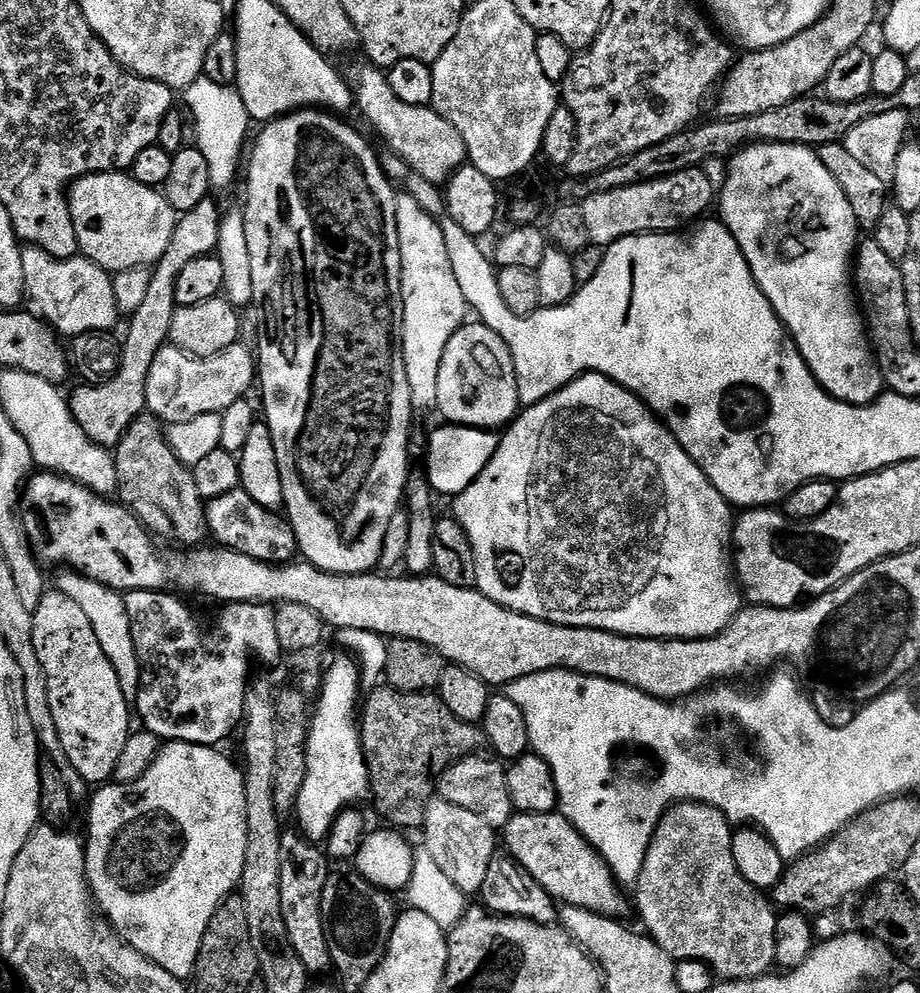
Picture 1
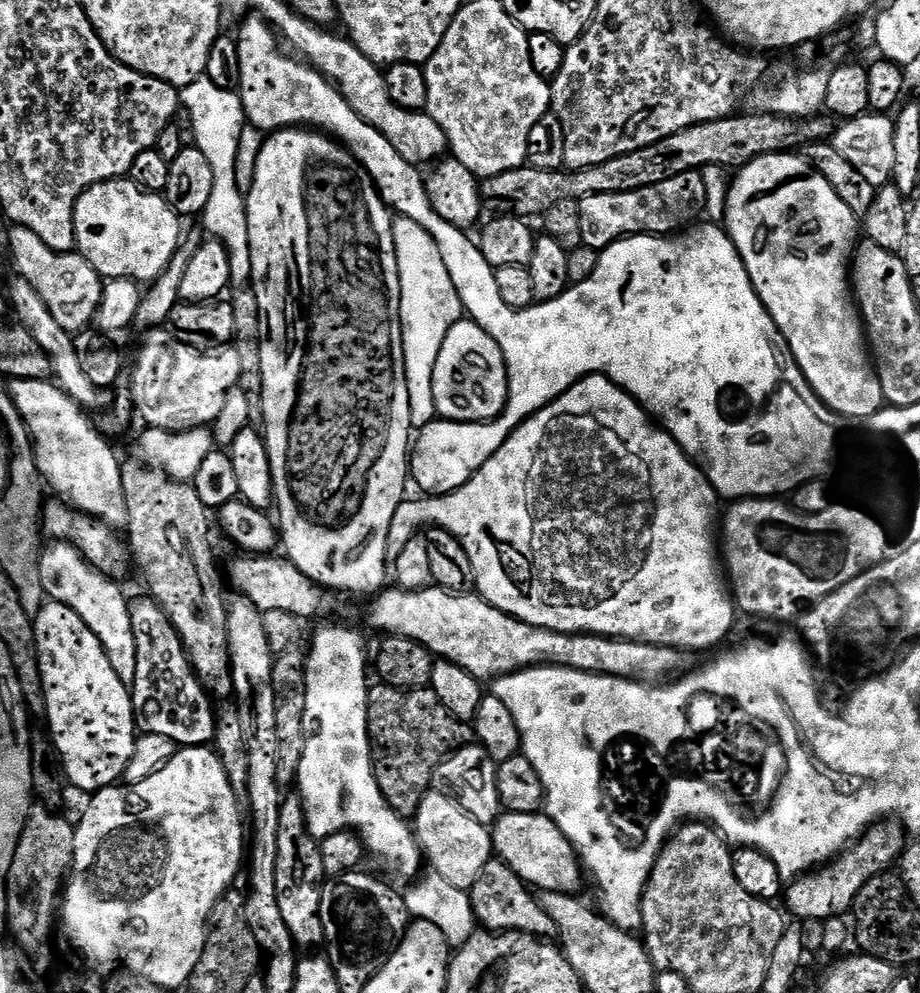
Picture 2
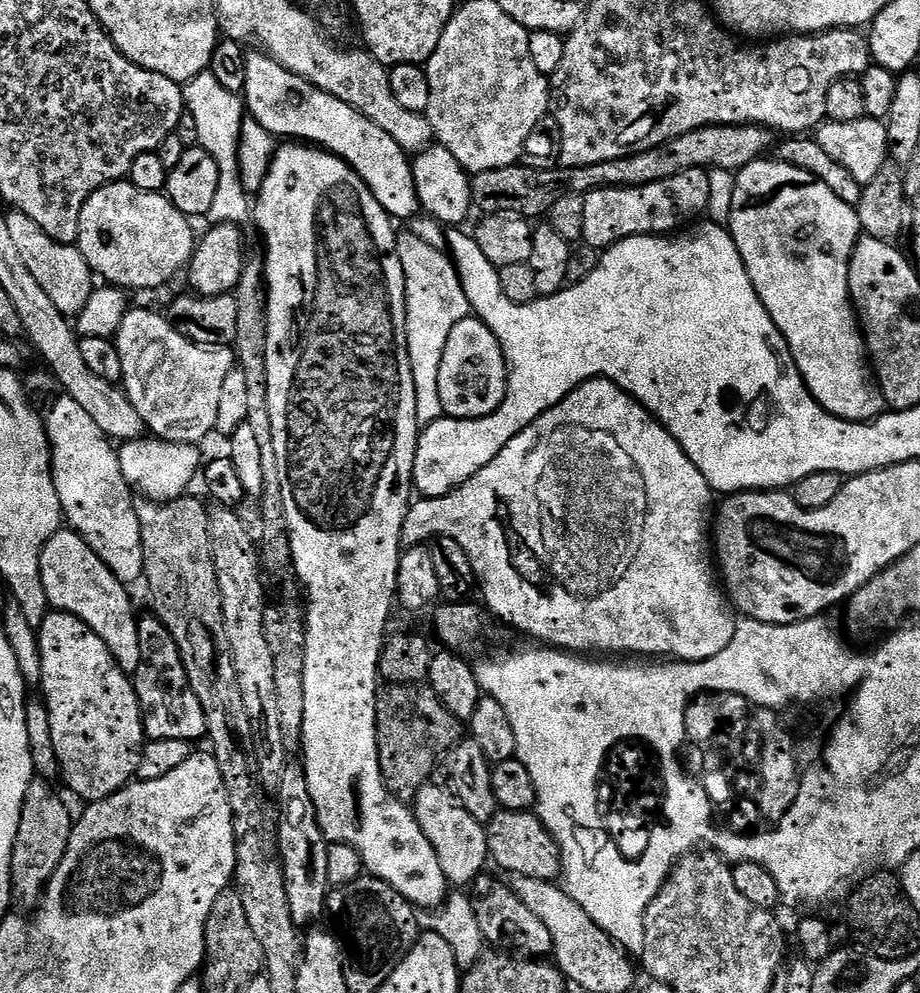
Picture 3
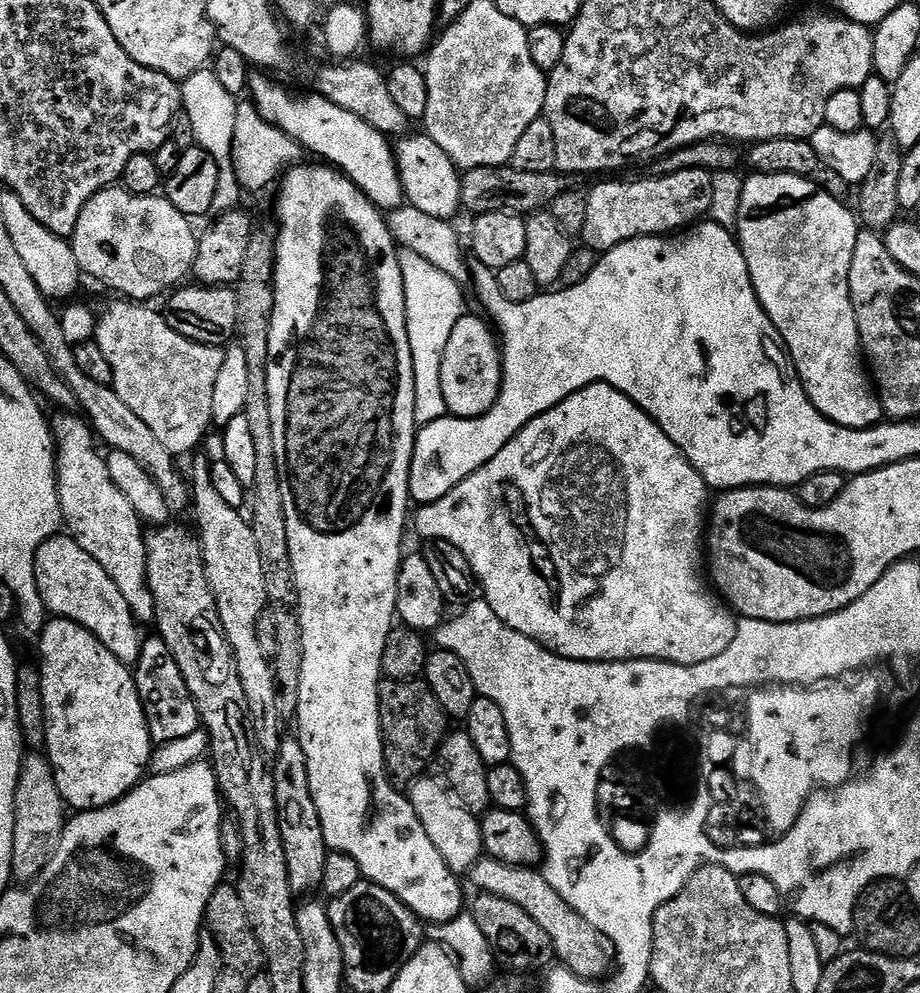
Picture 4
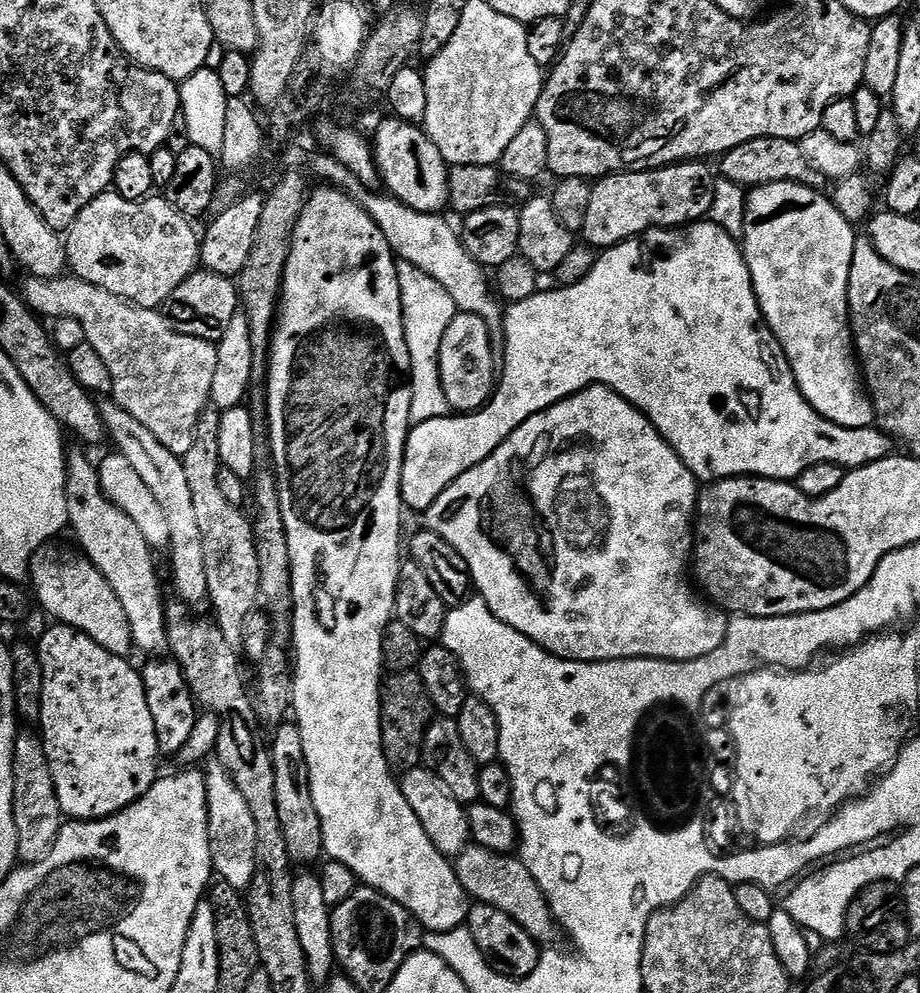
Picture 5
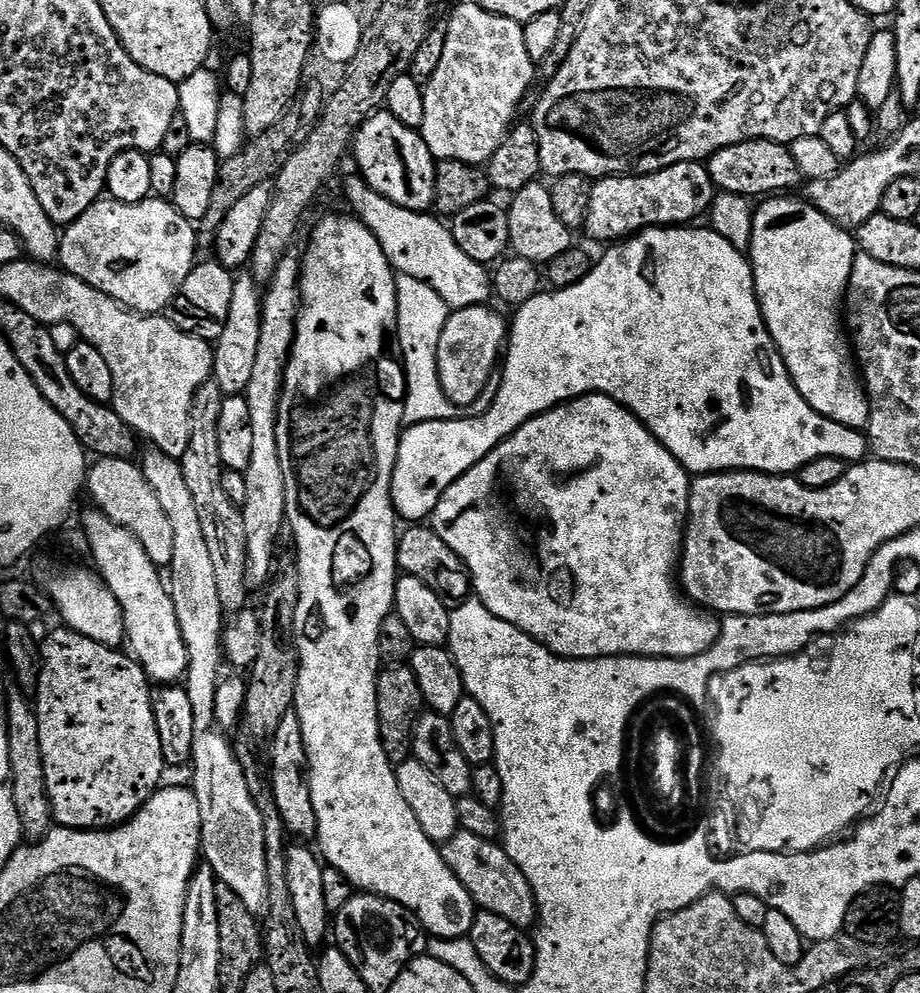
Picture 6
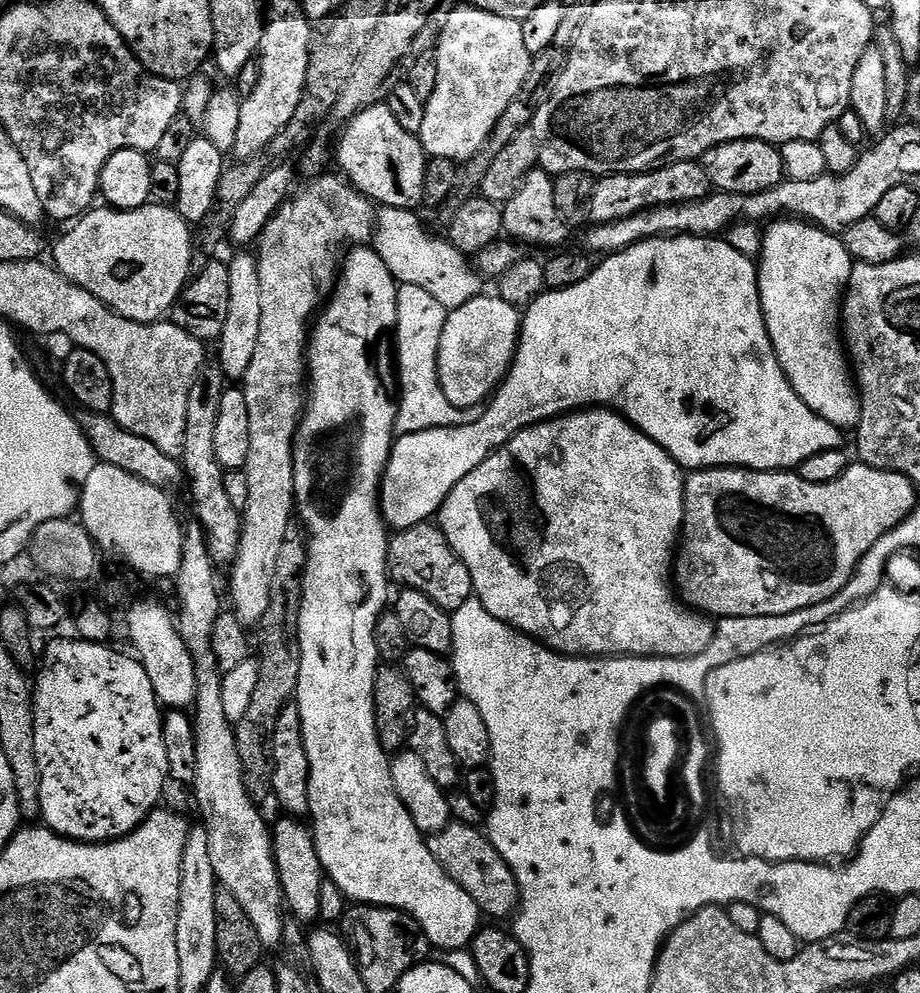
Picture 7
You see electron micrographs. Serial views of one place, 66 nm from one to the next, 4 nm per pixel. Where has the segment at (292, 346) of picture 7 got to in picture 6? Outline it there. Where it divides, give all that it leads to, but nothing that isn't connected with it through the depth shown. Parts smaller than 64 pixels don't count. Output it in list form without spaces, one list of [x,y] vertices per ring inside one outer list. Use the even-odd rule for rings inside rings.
[[[289,254],[282,258],[272,281],[266,285],[262,296],[262,334],[258,338],[258,354],[254,361],[254,375],[250,378],[247,390],[248,405],[250,406],[250,426],[254,429],[254,454],[250,454],[250,466],[244,473],[246,478],[246,502],[242,509],[244,525],[246,526],[246,578],[249,589],[263,589],[267,585],[277,559],[276,539],[280,531],[285,531],[286,521],[286,482],[282,478],[282,462],[278,458],[278,442],[276,427],[278,426],[278,410],[280,409],[280,390],[284,387],[284,368],[288,364],[288,356],[292,353],[292,338],[296,331],[296,314],[300,307],[300,277],[302,264],[295,255]]]

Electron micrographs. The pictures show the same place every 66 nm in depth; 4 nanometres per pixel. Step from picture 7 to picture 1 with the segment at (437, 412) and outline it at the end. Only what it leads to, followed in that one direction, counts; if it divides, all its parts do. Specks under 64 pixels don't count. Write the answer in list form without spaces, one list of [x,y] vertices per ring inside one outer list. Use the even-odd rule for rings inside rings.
[[[400,194],[396,198],[396,221],[402,258],[402,350],[406,362],[406,378],[410,382],[413,405],[417,409],[431,409],[438,394],[438,366],[442,366],[446,342],[450,342],[456,331],[464,327],[470,316],[470,309],[462,294],[462,286],[458,286],[458,278],[454,278],[450,254],[446,250],[446,238],[440,229],[439,219],[422,206],[418,206],[413,196]]]

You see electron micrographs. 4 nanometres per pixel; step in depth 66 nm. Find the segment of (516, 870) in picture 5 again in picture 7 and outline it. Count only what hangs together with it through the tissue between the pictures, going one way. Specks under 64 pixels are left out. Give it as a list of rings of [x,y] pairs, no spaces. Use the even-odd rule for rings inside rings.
[[[450,822],[440,832],[431,833],[427,841],[430,854],[438,858],[442,870],[446,870],[446,874],[454,882],[458,882],[458,886],[462,886],[462,890],[466,890],[470,898],[474,898],[485,917],[511,917],[519,909],[520,887],[516,884],[514,874],[502,854],[494,850],[487,835],[479,827]]]

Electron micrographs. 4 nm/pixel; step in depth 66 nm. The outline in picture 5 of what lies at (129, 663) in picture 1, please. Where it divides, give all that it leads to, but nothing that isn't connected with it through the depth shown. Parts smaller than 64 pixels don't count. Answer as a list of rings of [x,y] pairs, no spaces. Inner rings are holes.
[[[49,542],[38,549],[28,568],[35,603],[53,621],[68,624],[86,633],[94,638],[94,642],[98,642],[98,646],[110,650],[110,654],[127,657],[134,645],[130,622],[126,622],[126,610],[122,610],[122,602],[118,602],[118,594],[110,590],[110,582],[102,578],[100,571],[88,561],[87,556],[76,550],[71,552],[68,548],[59,548],[58,545]]]

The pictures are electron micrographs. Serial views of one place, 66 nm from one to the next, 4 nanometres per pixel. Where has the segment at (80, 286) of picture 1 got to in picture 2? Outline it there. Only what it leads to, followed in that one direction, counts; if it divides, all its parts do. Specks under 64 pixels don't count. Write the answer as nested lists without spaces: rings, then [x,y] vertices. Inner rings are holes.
[[[13,227],[8,232],[7,247],[12,248],[15,271],[22,278],[26,278],[26,282],[30,282],[30,286],[34,286],[38,294],[42,294],[42,302],[50,306],[50,314],[54,314],[62,330],[75,334],[85,331],[93,323],[102,302],[105,281],[96,273],[94,266],[86,262],[84,256],[75,251],[50,250],[50,246],[46,246],[46,242],[42,242],[42,238],[34,234],[34,230],[18,227]]]

